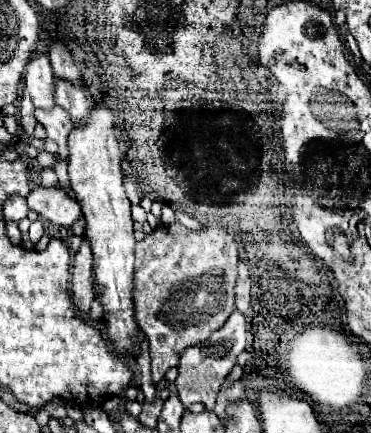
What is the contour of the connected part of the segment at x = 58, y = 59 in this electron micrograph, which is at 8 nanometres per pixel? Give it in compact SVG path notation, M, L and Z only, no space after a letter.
M54 46L50 50L50 62L52 62L56 78L62 78L72 84L80 84L80 72L78 72L70 52L64 46Z

